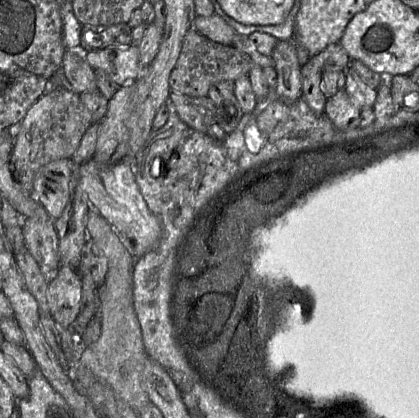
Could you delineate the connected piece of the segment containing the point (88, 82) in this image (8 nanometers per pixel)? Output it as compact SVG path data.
M67 50L63 56L62 65L66 80L76 93L98 91L95 71L79 52Z

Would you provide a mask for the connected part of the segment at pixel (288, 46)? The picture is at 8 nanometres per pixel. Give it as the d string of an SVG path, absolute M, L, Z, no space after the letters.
M294 38L290 41L279 40L271 55L277 74L277 86L273 92L277 98L288 103L295 102L302 96L301 65L297 56L298 45Z

